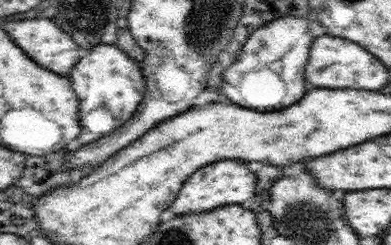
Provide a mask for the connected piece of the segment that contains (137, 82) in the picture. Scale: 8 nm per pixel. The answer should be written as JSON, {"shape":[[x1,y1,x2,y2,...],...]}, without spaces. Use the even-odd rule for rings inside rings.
{"shape":[[97,45,97,47,93,47,89,51,89,55,84,53,81,59,73,66,69,78,80,103,81,129,78,138,83,145,101,139,104,135,131,119,135,111,137,111,146,90,146,81,141,66,131,59,125,51,119,51,119,47,113,47,113,45]]}

